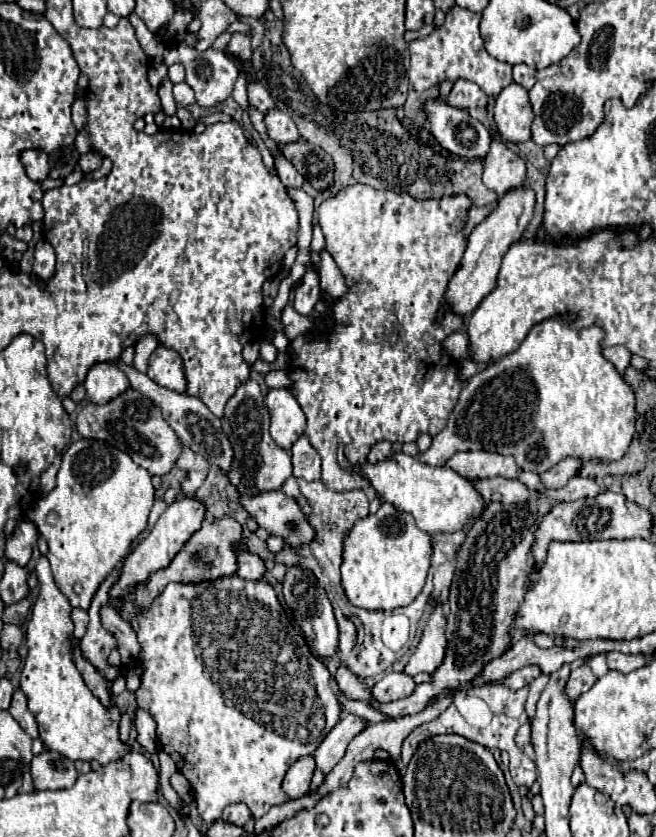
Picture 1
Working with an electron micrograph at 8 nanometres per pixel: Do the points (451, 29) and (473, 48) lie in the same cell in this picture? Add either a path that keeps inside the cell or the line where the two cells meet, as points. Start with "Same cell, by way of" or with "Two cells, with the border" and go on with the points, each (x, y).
Same cell, by way of (465, 36), (471, 49)

